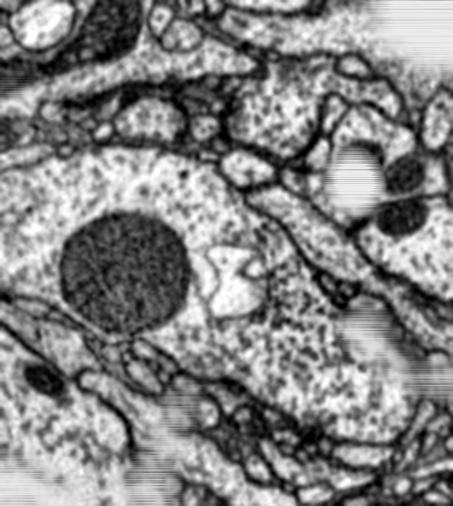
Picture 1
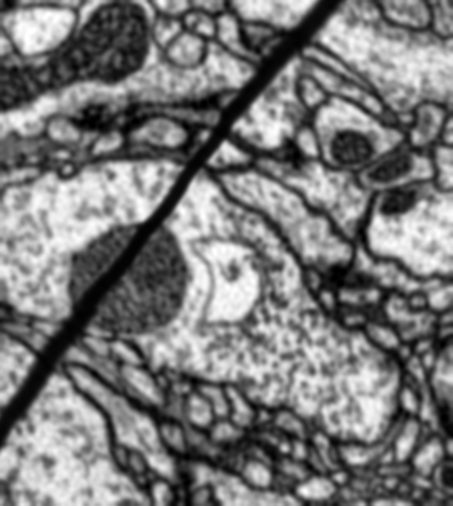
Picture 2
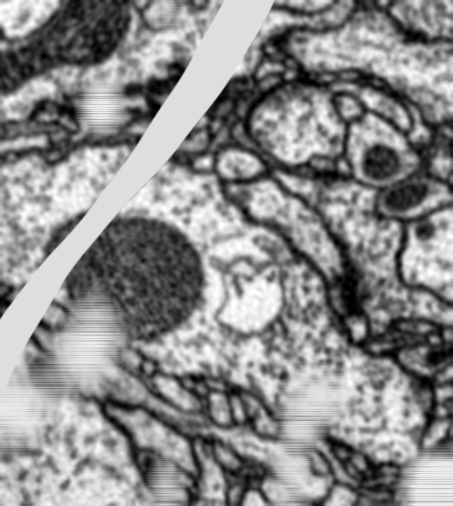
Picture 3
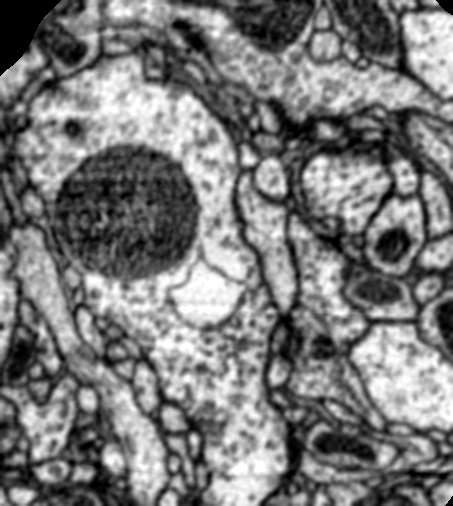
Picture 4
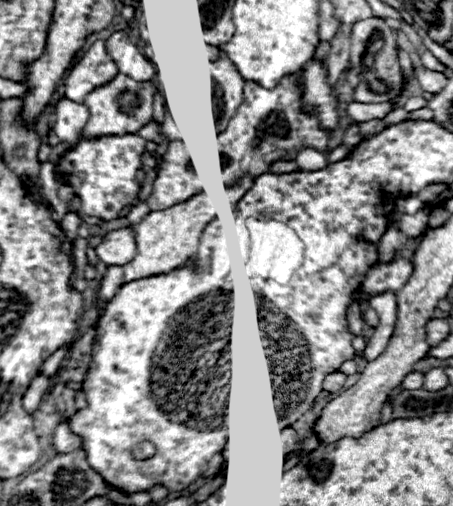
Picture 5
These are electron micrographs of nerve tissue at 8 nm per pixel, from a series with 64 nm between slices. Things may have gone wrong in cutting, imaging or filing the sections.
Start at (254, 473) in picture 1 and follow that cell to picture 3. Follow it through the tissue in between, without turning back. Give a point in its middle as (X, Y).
(274, 491)

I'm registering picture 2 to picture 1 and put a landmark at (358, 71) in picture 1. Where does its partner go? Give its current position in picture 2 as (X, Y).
(331, 62)

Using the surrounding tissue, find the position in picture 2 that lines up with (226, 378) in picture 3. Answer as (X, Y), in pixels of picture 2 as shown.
(207, 375)

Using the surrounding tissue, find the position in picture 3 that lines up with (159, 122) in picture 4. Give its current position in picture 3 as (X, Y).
(82, 191)

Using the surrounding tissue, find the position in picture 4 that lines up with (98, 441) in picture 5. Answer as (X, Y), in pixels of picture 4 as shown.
(103, 88)

